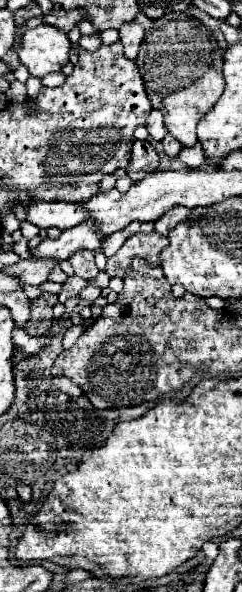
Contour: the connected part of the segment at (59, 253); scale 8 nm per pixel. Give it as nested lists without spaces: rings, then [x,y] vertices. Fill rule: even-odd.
[[[85,221],[73,229],[67,229],[59,235],[59,239],[43,239],[39,243],[39,247],[29,249],[31,257],[41,255],[41,259],[45,257],[55,257],[57,263],[69,259],[75,251],[79,249],[91,249],[91,251],[101,251],[101,239],[103,235],[97,231],[93,221]]]

